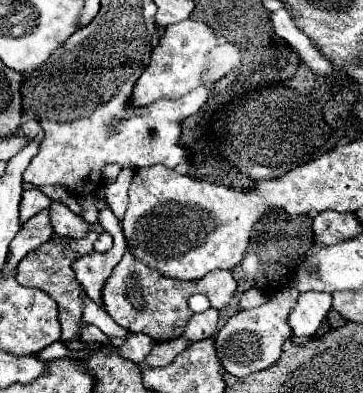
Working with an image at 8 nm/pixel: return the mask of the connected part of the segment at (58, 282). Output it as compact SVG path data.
M91 231L87 237L83 239L51 239L49 243L41 245L37 251L31 251L17 267L17 281L21 285L29 285L29 287L39 287L43 289L49 297L55 299L57 307L59 307L59 323L61 323L61 341L69 343L75 341L81 333L81 313L83 313L83 297L81 297L81 285L75 279L75 271L71 269L73 261L79 259L81 255L87 255L93 251L93 243L99 237L97 231Z

